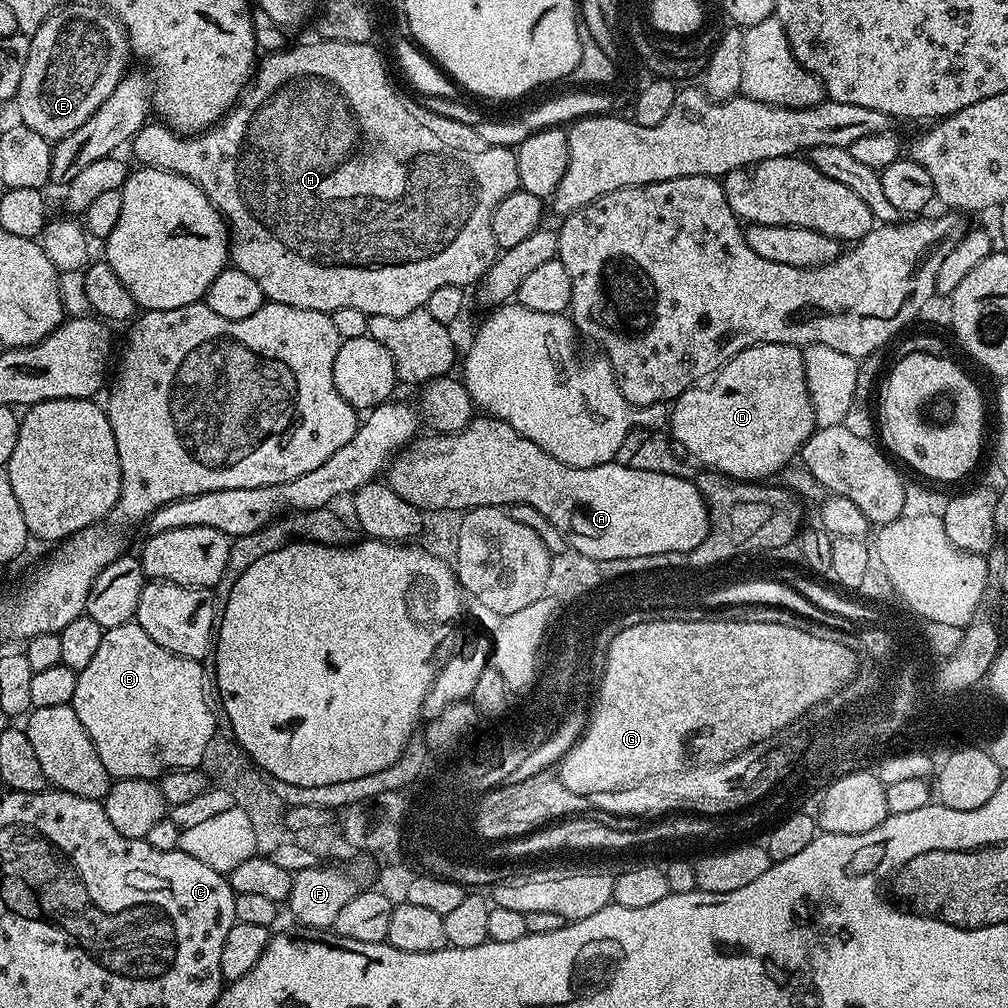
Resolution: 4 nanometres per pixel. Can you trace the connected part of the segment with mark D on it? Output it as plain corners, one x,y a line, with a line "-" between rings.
756,344
752,348
742,350
733,360
728,361
719,372
715,373
707,382
699,386
693,386
684,391
671,405
672,408
672,432
670,436
677,445
681,444
694,459
700,464
705,464
704,468
715,470
722,475
730,476
736,480
764,482
775,474
784,472
800,455
807,440
816,431
816,415
814,406
810,402
810,394
806,386
806,370
804,369
804,354
797,345
794,344

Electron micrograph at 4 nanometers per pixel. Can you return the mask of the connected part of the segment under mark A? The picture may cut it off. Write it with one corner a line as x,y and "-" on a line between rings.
491,414
480,415
477,415
462,430
443,434
428,434
425,440
417,438
407,448
398,452
386,469
386,482
394,490
394,494
398,494
398,498
406,498
406,502
418,506
424,512
444,510
463,514
469,508
481,508
482,506
490,506
491,508
504,508
513,504
534,506
534,510
538,510
538,514
543,514
547,520
554,522
554,526
558,526
558,530
562,530
569,549
585,555
588,559
597,557
599,559
626,560
650,555
659,556
667,552
689,554
708,536
710,531
709,510
707,502
704,501
702,494
699,492
695,479
689,478
687,475
632,469
629,465
618,465
615,462
590,466
589,468
566,466
566,462
558,462
558,458
550,458
550,454
546,454
546,450
542,450
542,446
534,446
534,442
530,442
530,438
522,438
522,434
518,434
518,430
514,430
514,426
497,420

